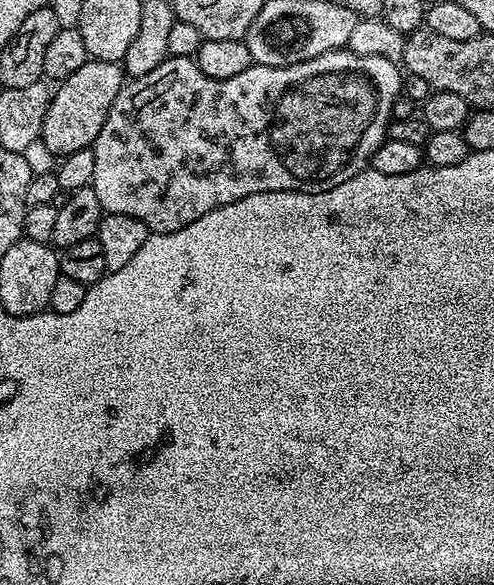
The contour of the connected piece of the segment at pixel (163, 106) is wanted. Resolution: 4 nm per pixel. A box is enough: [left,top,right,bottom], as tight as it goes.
[90,47,404,233]

